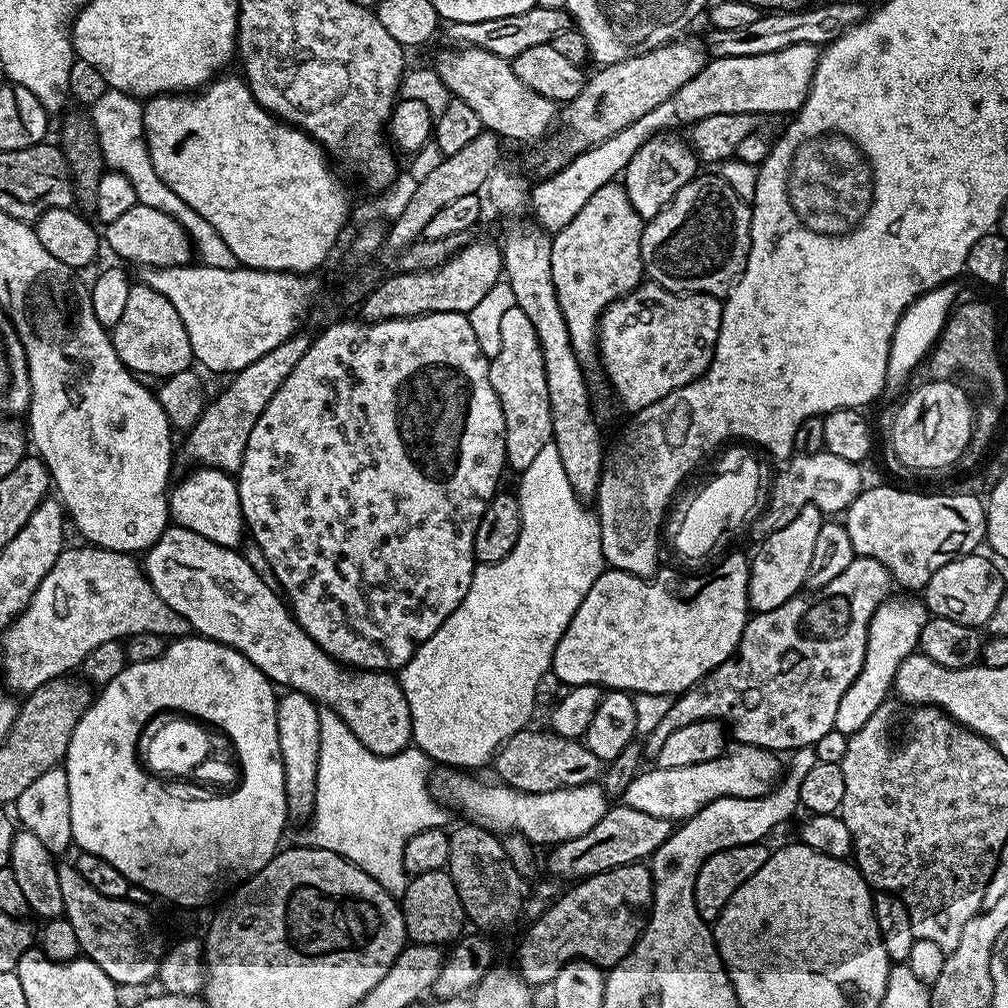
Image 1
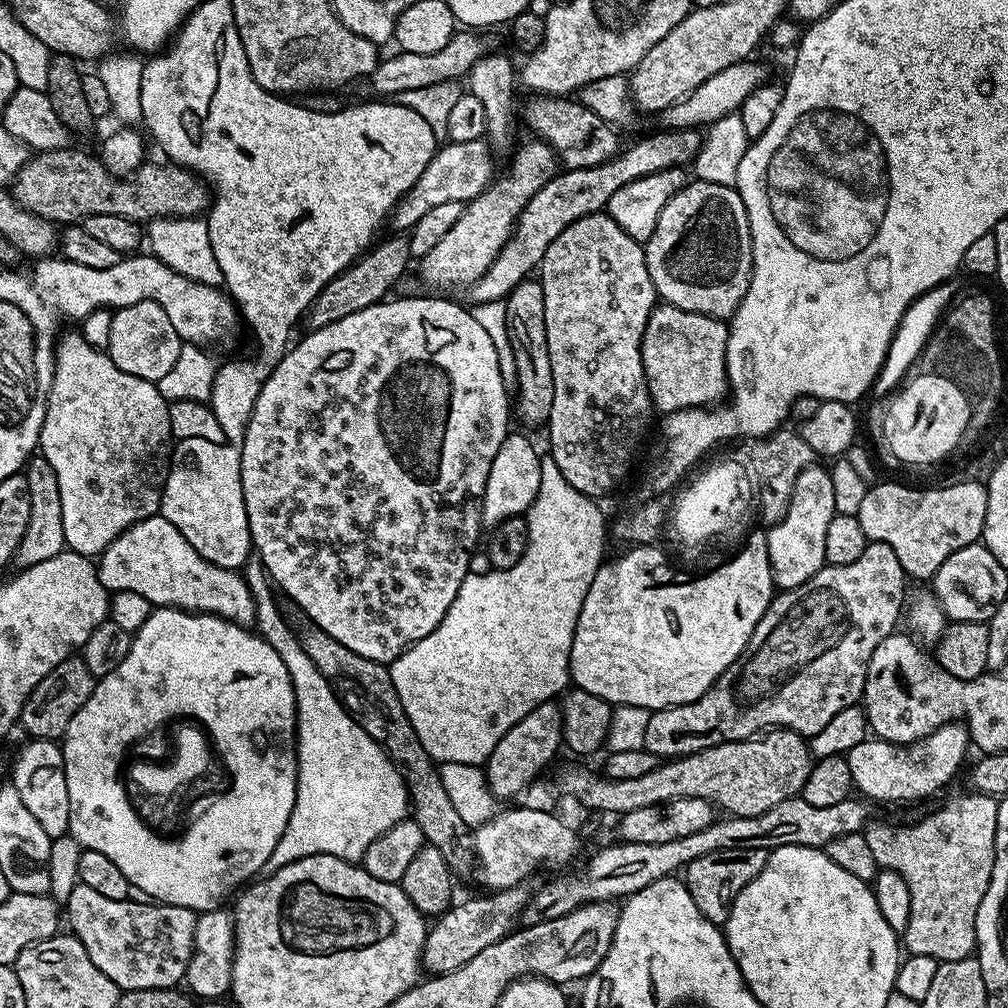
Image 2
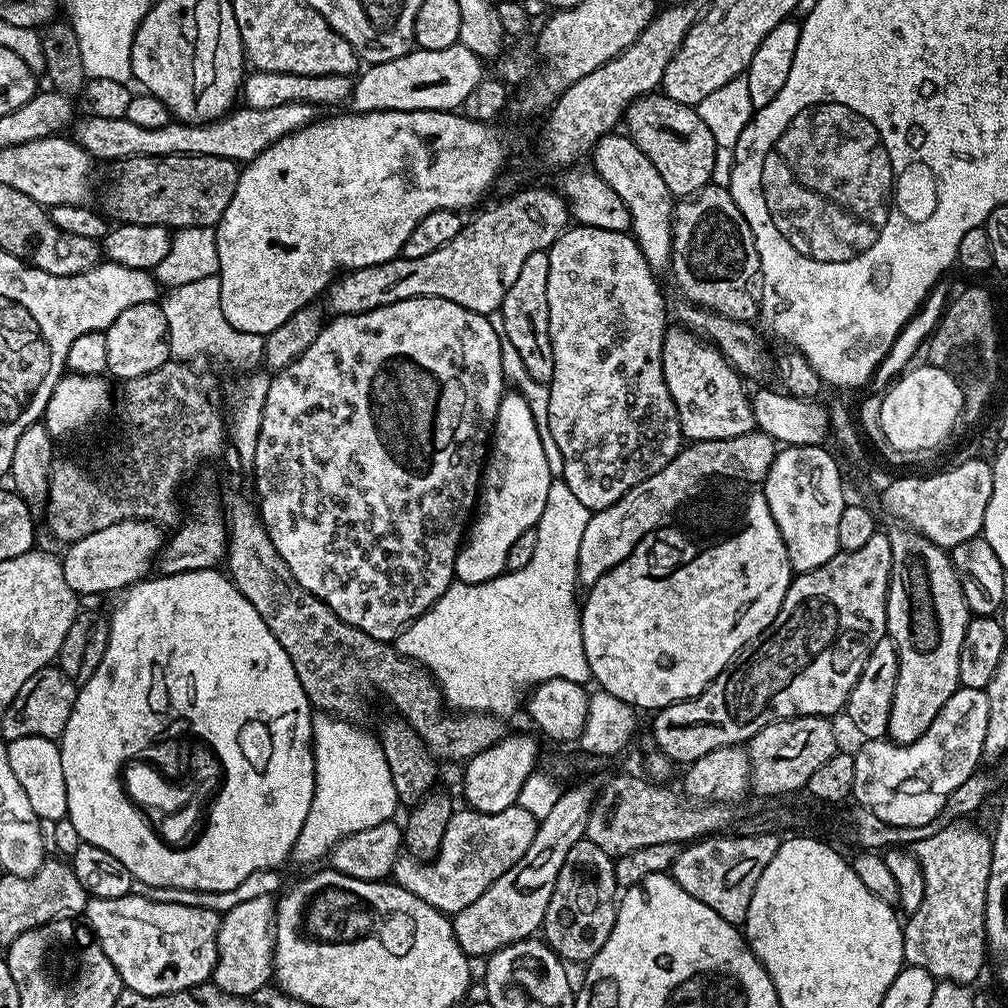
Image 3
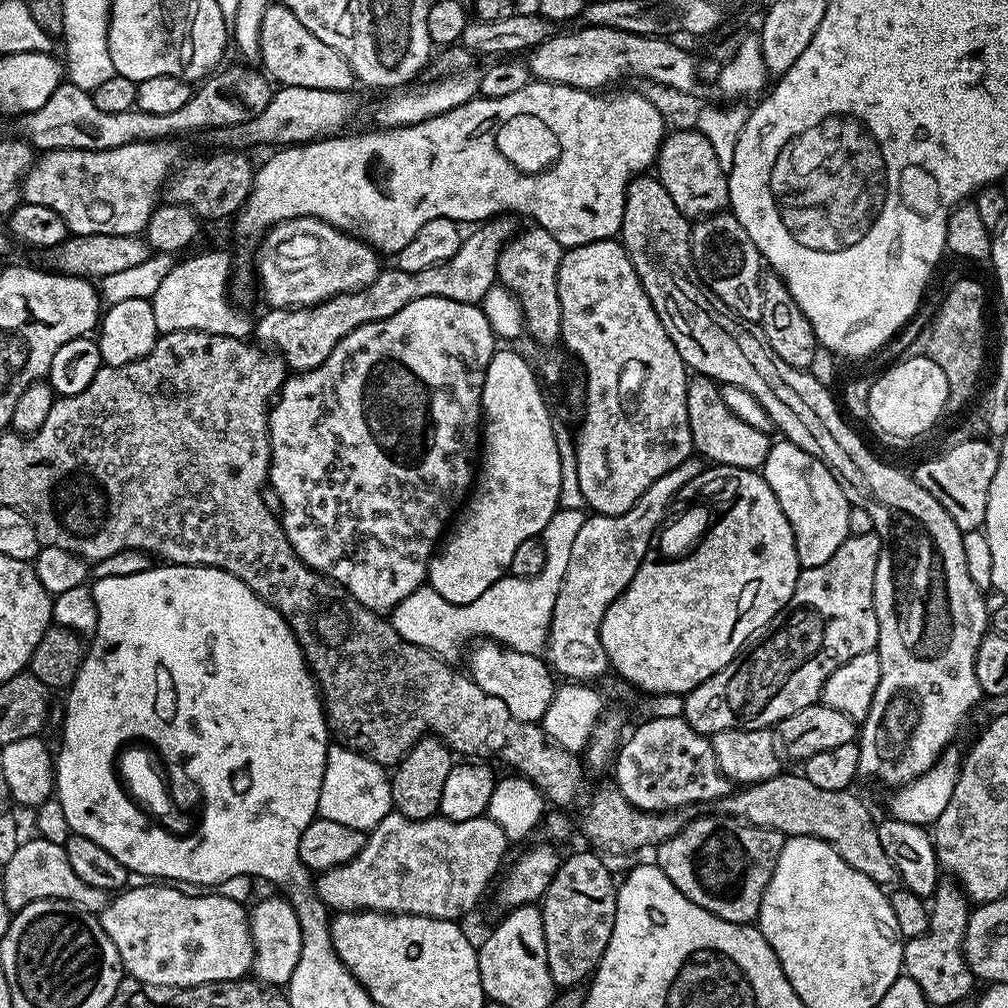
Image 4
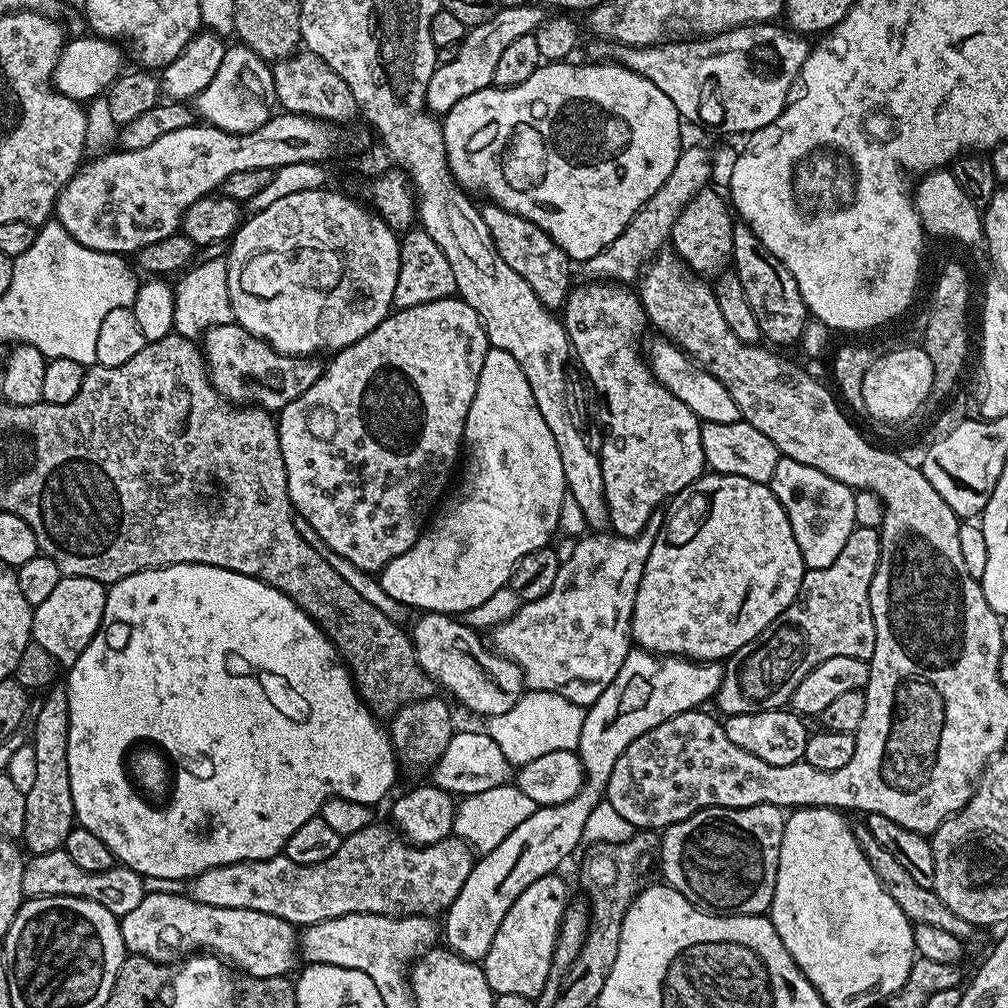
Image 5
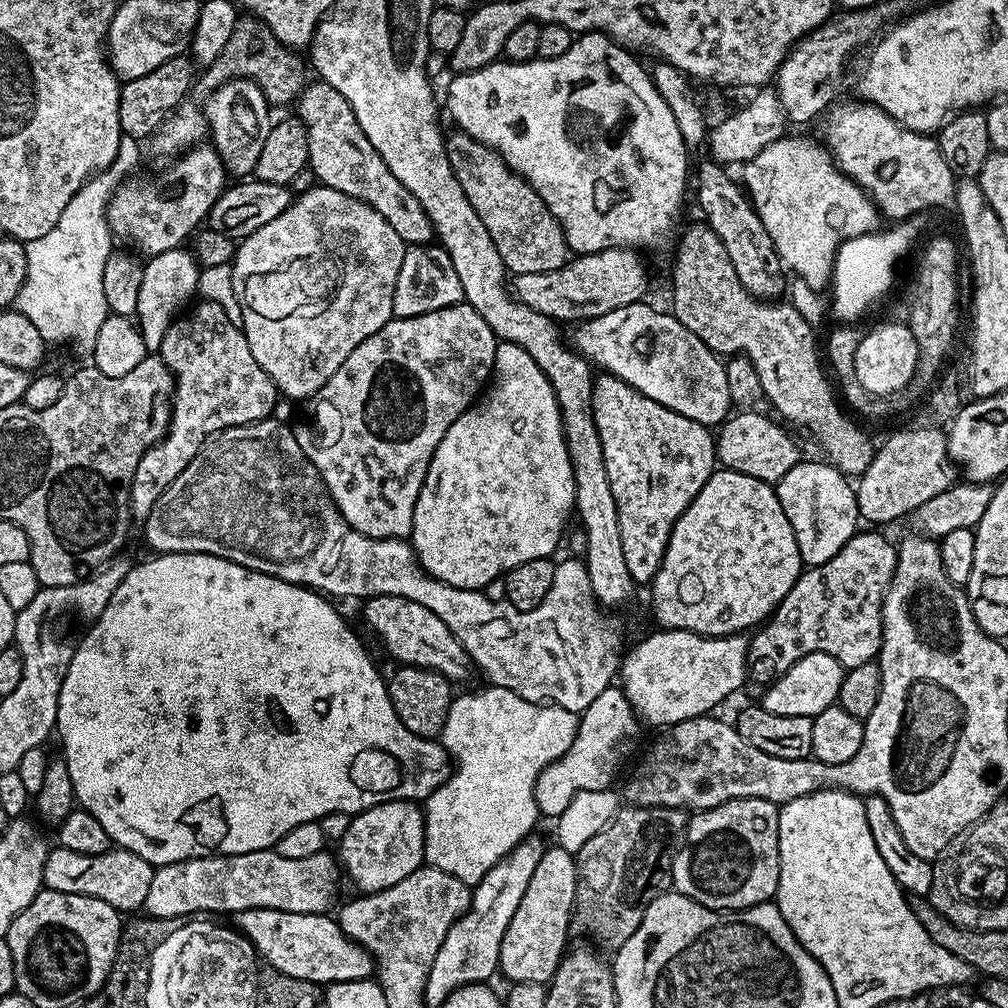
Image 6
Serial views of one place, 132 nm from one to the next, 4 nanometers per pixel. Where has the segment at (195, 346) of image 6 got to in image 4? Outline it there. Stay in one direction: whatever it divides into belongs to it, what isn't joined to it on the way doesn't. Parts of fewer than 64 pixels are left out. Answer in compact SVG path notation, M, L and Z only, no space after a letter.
M501 214L473 227L476 229L461 239L458 254L438 266L430 266L430 270L403 272L401 268L389 266L376 275L370 286L357 292L331 296L329 300L310 308L268 308L265 316L255 321L255 339L264 340L260 342L265 349L275 350L283 356L293 373L309 372L326 362L326 358L330 358L330 350L334 350L334 346L338 346L338 342L342 342L346 334L363 324L390 318L390 314L398 314L402 306L418 298L437 296L463 304L479 305L485 294L497 283L498 258L505 244L517 231L515 222L517 223L515 219Z

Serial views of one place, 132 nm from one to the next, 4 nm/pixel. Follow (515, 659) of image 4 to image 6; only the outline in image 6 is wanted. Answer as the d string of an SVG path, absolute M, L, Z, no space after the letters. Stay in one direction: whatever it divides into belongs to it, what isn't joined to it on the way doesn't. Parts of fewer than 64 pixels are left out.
M369 596L363 604L365 622L384 643L385 650L394 659L400 660L396 662L414 668L429 668L453 682L470 679L472 672L474 676L473 662L462 642L458 642L458 638L450 634L450 626L446 626L438 614L426 610L426 606L401 596Z

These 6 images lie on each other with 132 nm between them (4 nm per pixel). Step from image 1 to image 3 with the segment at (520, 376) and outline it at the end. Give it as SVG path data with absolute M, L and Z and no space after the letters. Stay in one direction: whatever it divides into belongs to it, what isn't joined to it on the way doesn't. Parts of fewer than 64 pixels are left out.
M547 252L530 254L514 286L506 290L506 298L499 310L505 318L506 337L522 358L522 363L533 379L551 381L554 374L554 350L550 342L550 310L546 306L546 278L550 278L550 262Z

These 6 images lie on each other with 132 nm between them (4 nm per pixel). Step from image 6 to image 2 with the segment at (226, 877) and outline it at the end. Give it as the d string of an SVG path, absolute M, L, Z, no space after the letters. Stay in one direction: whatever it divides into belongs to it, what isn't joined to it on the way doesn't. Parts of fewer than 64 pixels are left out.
M515 806L512 810L499 811L484 825L477 827L474 832L474 864L480 867L480 880L485 889L499 890L512 888L527 881L528 876L542 864L562 866L568 863L578 850L579 833L562 822L553 811L530 810L523 806Z

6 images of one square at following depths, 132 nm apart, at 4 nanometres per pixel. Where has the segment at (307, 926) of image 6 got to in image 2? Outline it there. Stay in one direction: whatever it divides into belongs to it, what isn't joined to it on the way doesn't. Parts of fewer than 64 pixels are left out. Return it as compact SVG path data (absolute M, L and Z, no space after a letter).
M78 883L74 886L74 890L70 893L70 898L66 902L66 924L70 927L71 935L77 936L82 942L82 946L86 946L86 954L90 954L90 962L94 962L94 966L98 966L98 970L102 970L102 974L106 974L106 978L110 978L115 982L117 989L120 990L146 990L147 988L175 988L184 980L184 975L188 969L188 963L192 957L192 947L194 946L194 930L196 929L197 913L192 912L189 908L182 906L170 906L169 904L161 904L159 902L143 902L139 904L135 898L127 900L115 900L114 898L105 898L103 894L96 893L91 886Z

